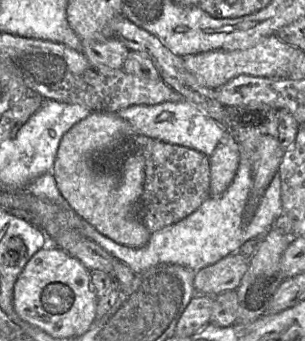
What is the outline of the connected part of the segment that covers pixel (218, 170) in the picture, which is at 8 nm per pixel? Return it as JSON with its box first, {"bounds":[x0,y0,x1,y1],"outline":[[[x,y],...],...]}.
{"bounds":[208,131,239,196],"outline":[[[228,131],[214,152],[208,157],[210,163],[210,196],[220,196],[232,183],[239,165],[239,147]]]}

